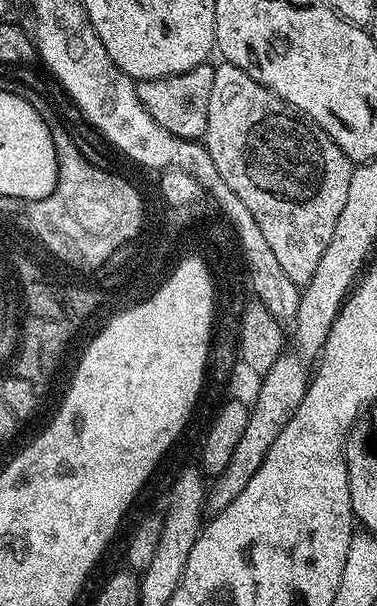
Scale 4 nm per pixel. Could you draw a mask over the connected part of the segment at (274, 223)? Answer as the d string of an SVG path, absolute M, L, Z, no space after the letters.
M225 60L219 61L219 63L214 66L212 96L208 96L208 128L204 139L206 151L208 156L212 156L212 164L216 164L216 172L220 172L221 177L228 178L232 192L236 192L236 196L240 196L240 200L244 200L244 205L247 206L248 212L252 212L256 224L260 224L260 232L264 232L264 240L268 240L268 245L272 247L272 252L276 256L276 261L280 263L280 268L284 268L284 272L288 272L292 281L301 288L312 280L312 272L316 272L316 264L320 264L320 256L324 256L324 250L328 248L328 240L332 240L336 220L340 220L340 212L348 200L351 160L332 140L332 136L328 136L328 132L324 132L324 128L320 128L311 118L301 114L295 106L289 106L283 98L276 96L256 80L252 80L252 76L248 76L248 72L236 68Z

